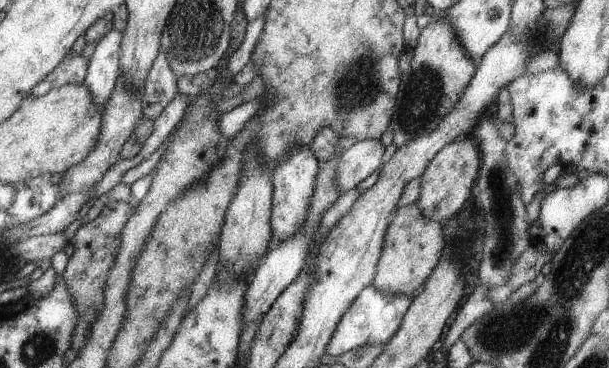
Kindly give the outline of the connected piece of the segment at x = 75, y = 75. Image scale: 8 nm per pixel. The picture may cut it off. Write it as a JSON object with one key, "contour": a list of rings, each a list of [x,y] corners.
{"contour":[[[72,53],[62,60],[62,63],[54,68],[31,94],[33,96],[46,95],[51,89],[62,87],[63,85],[82,85],[88,75],[90,61],[82,53]]]}

